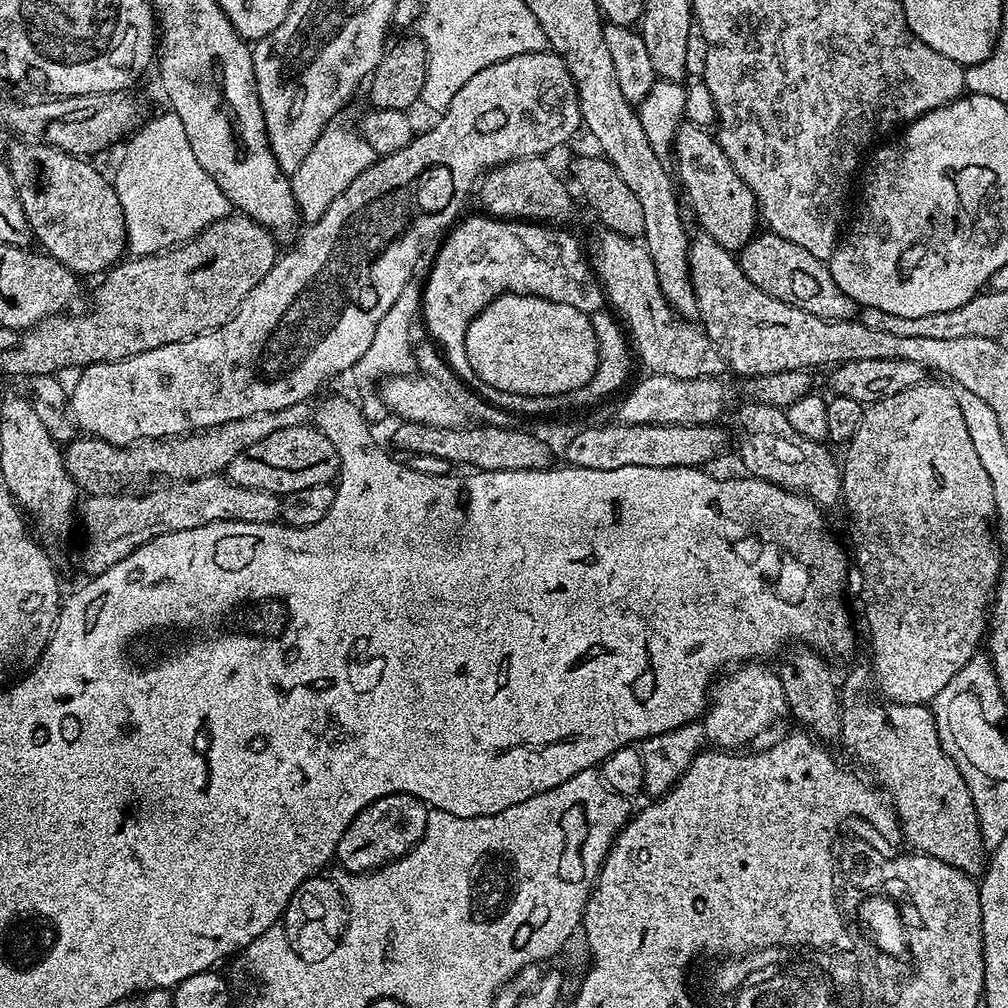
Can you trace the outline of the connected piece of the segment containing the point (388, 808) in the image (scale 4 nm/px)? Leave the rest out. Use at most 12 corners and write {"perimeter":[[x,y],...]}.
{"perimeter":[[370,802],[338,838],[335,863],[373,872],[424,837],[427,804]]}

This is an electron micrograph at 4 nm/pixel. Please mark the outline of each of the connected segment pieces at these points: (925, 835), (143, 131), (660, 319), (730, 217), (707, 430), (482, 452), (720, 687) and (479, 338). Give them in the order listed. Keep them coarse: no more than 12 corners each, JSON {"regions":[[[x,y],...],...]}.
{"regions":[[[843,681],[840,740],[909,849],[983,877],[978,814],[931,707]],[[164,110],[123,148],[114,185],[133,257],[229,215],[182,118]],[[600,230],[590,263],[654,376],[723,377],[703,327],[666,302],[648,248]],[[680,125],[679,187],[699,231],[736,254],[756,199],[707,127]],[[604,424],[568,440],[573,468],[699,468],[716,424]],[[397,423],[395,451],[478,472],[542,470],[544,440],[510,428]],[[745,662],[713,681],[707,741],[737,751],[788,703],[779,673]],[[513,292],[464,329],[474,374],[561,396],[598,366],[591,315]]]}

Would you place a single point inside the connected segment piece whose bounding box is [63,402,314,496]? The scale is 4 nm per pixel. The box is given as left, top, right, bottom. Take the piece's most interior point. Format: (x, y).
(104, 469)

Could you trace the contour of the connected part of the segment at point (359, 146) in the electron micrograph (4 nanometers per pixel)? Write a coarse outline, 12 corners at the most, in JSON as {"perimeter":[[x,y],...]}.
{"perimeter":[[324,129],[290,176],[308,224],[378,158],[363,134]]}

